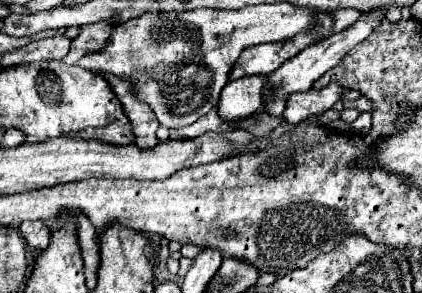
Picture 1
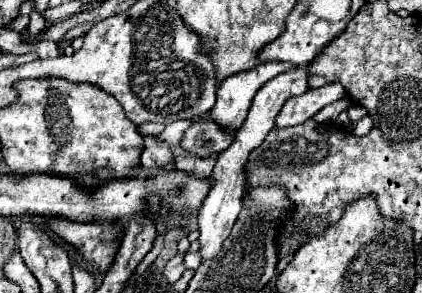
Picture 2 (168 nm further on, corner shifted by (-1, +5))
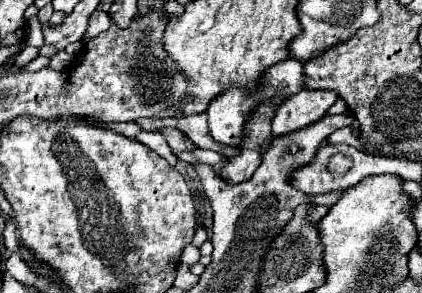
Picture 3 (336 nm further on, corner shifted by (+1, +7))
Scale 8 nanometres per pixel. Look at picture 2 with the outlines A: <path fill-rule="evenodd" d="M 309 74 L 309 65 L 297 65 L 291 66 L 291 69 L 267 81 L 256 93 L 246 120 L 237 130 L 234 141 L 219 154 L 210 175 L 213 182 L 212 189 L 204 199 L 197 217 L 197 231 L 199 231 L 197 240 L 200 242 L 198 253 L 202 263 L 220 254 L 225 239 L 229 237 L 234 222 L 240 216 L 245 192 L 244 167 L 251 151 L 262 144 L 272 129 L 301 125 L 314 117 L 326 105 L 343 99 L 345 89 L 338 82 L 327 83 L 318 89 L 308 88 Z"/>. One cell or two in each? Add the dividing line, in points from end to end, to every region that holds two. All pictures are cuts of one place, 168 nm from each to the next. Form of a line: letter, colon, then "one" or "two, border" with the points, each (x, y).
A: two, border (308, 90), (299, 95), (291, 96), (281, 106), (274, 119), (275, 127)

